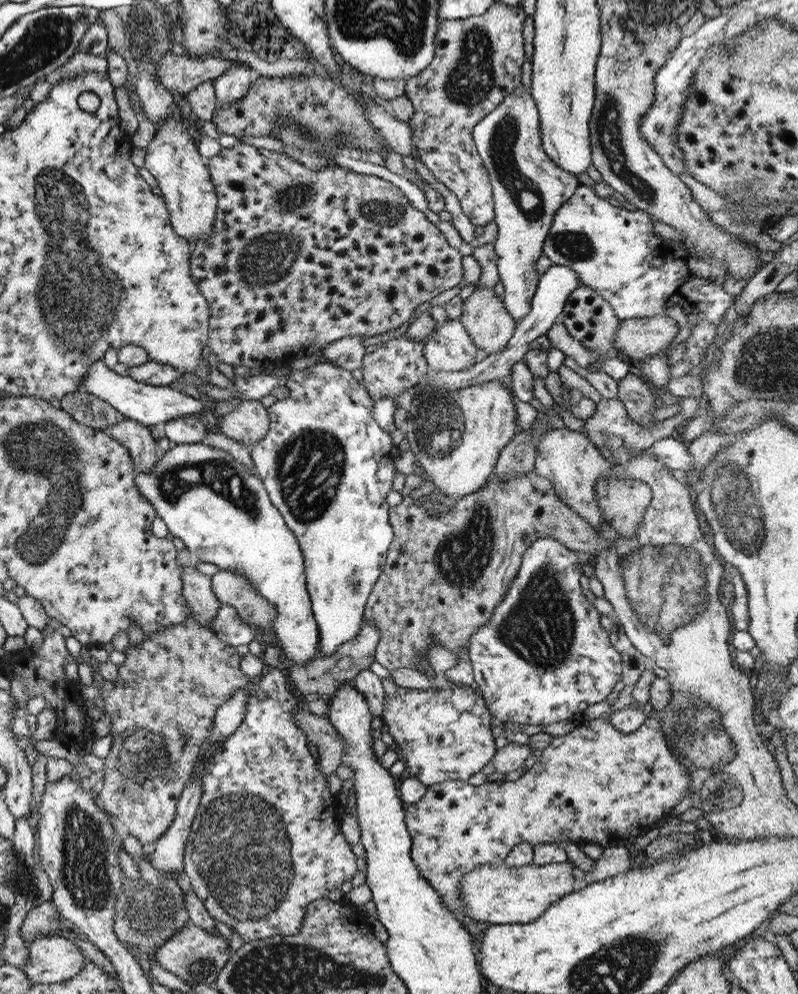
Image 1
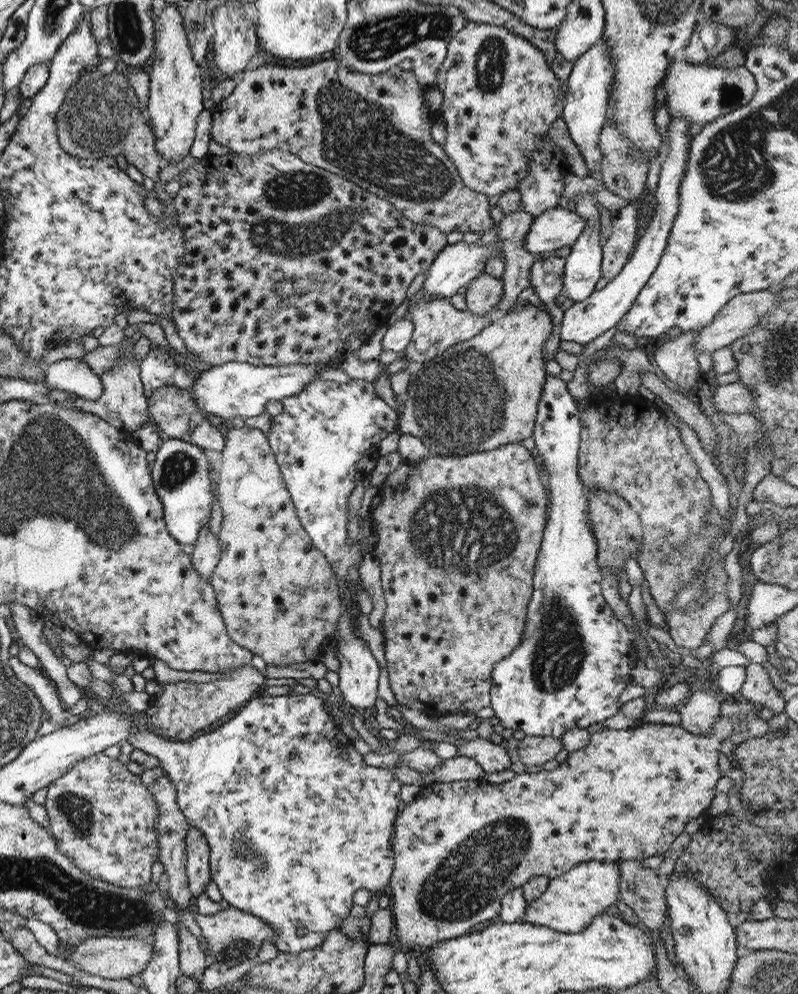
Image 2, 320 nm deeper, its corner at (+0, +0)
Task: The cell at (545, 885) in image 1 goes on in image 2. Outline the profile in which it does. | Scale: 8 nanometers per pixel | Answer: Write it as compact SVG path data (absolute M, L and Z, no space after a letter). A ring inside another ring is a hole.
M588 860L580 862L559 877L548 880L546 889L531 902L526 903L523 923L573 934L587 928L598 914L615 906L618 899L620 870L616 862Z

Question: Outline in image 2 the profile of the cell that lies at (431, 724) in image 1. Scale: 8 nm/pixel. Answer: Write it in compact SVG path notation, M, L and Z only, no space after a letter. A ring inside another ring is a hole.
M458 737L449 739L456 746L456 754L475 760L484 773L499 772L511 766L507 749L489 740L463 740Z

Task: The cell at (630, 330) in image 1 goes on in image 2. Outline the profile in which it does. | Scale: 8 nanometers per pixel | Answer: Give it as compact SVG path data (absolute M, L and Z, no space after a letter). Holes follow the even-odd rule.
M767 289L751 291L745 294L734 296L727 304L714 316L711 322L702 326L696 332L695 348L696 352L713 352L723 346L729 346L735 339L741 338L752 331L758 320L766 314L772 312L772 308L780 302L781 296L779 293L772 293Z

